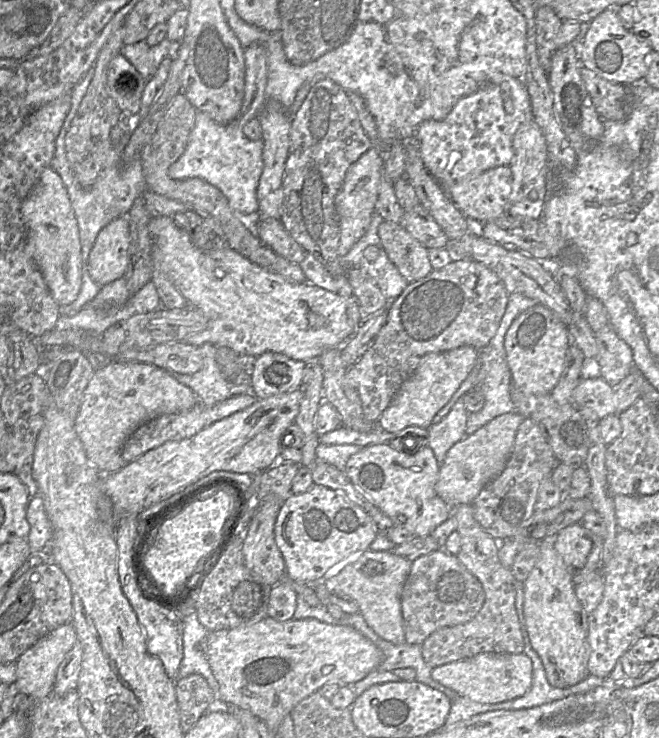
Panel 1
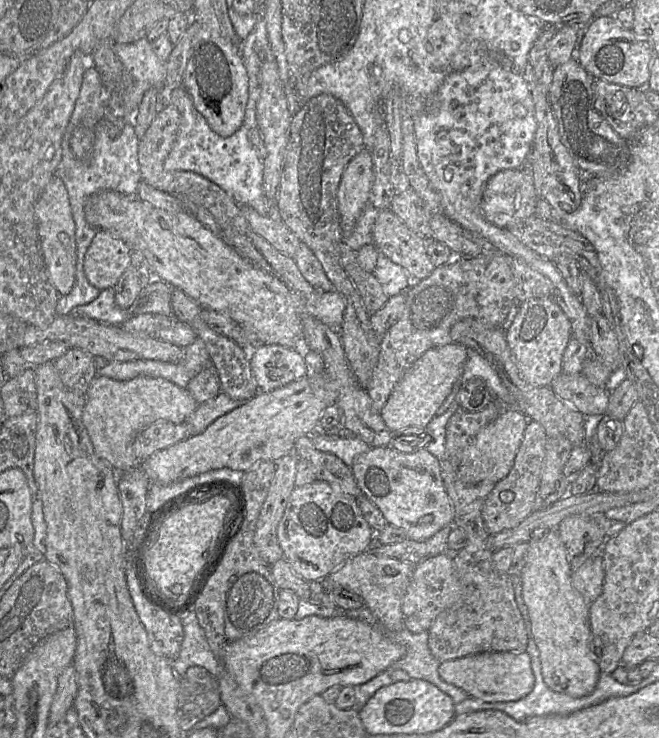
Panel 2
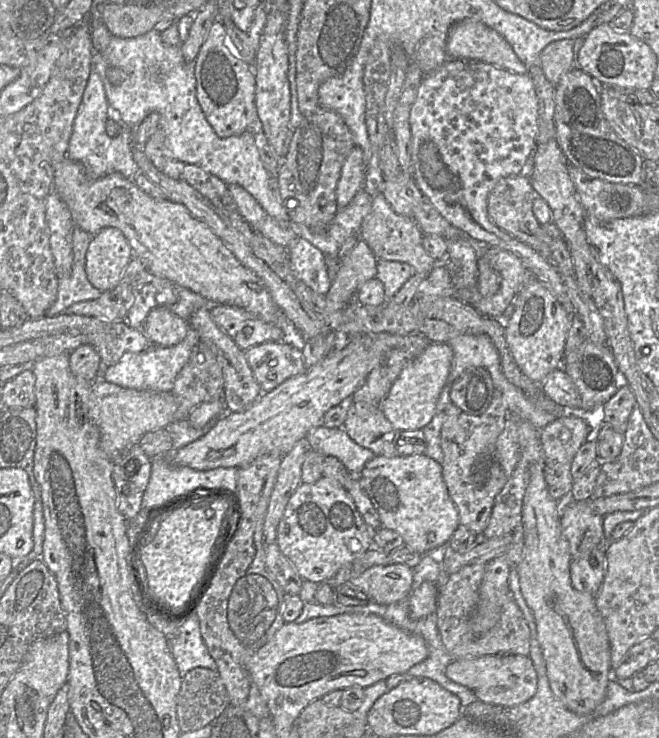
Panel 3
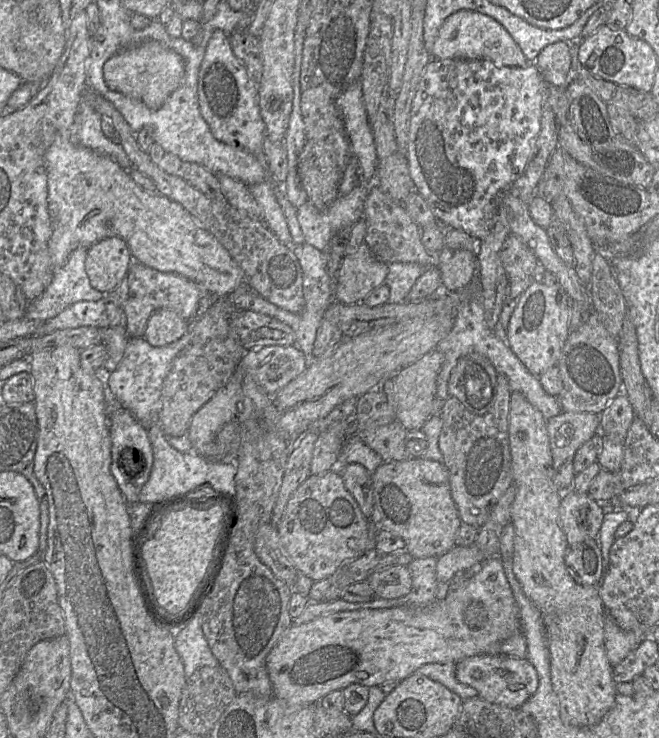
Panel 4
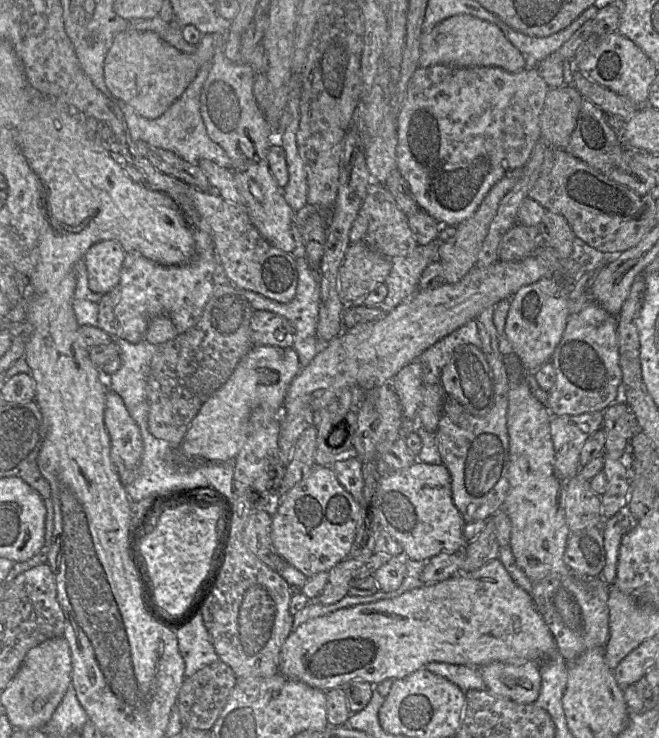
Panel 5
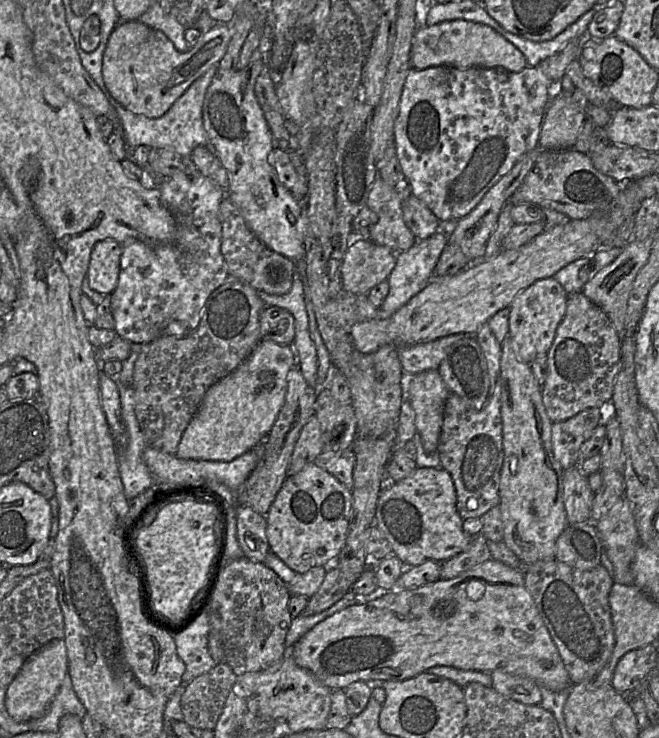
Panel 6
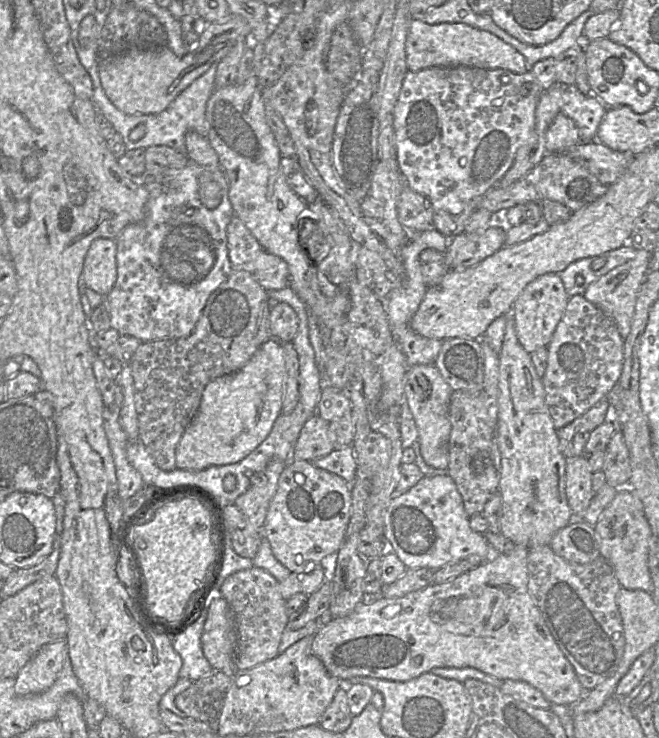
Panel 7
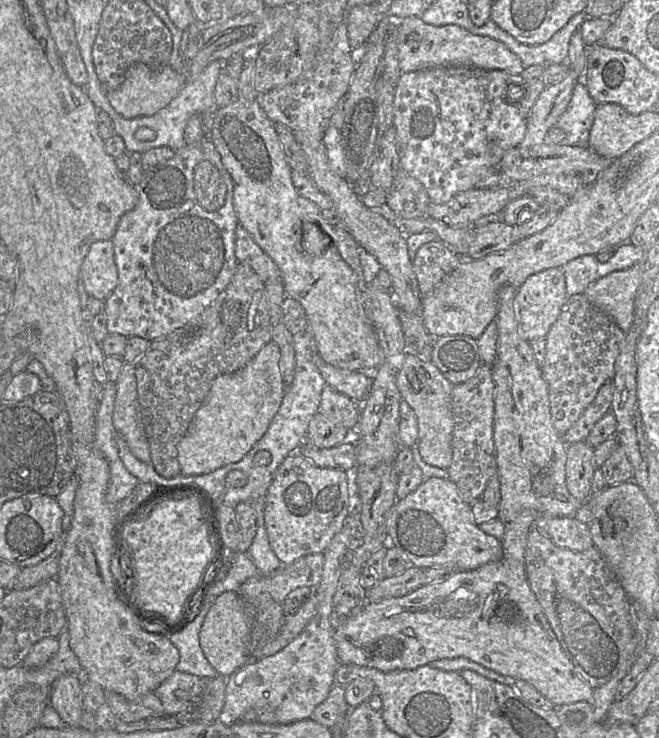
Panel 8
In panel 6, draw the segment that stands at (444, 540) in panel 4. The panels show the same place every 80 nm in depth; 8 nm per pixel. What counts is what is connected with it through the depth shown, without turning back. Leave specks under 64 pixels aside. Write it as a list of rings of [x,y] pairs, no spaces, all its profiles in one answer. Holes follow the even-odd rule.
[[[419,468],[407,478],[388,483],[379,493],[375,525],[392,546],[405,567],[425,561],[443,563],[465,551],[472,537],[463,530],[463,518],[457,507],[457,496],[451,475],[443,468]]]

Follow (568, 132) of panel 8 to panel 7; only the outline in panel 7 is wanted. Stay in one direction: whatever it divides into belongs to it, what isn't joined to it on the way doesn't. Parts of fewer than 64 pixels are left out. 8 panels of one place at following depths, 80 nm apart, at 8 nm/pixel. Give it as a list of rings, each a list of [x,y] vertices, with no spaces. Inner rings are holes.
[[[575,85],[563,86],[561,111],[575,122],[580,142],[597,141],[597,131],[608,107],[597,97],[584,95]]]

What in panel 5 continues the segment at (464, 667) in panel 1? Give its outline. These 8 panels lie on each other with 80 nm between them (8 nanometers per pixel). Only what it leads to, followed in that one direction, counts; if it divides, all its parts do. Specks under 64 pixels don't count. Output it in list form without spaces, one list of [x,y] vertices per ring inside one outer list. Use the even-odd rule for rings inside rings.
[[[492,662],[478,669],[486,689],[496,696],[518,704],[533,704],[539,696],[541,676],[535,662],[519,666]]]

